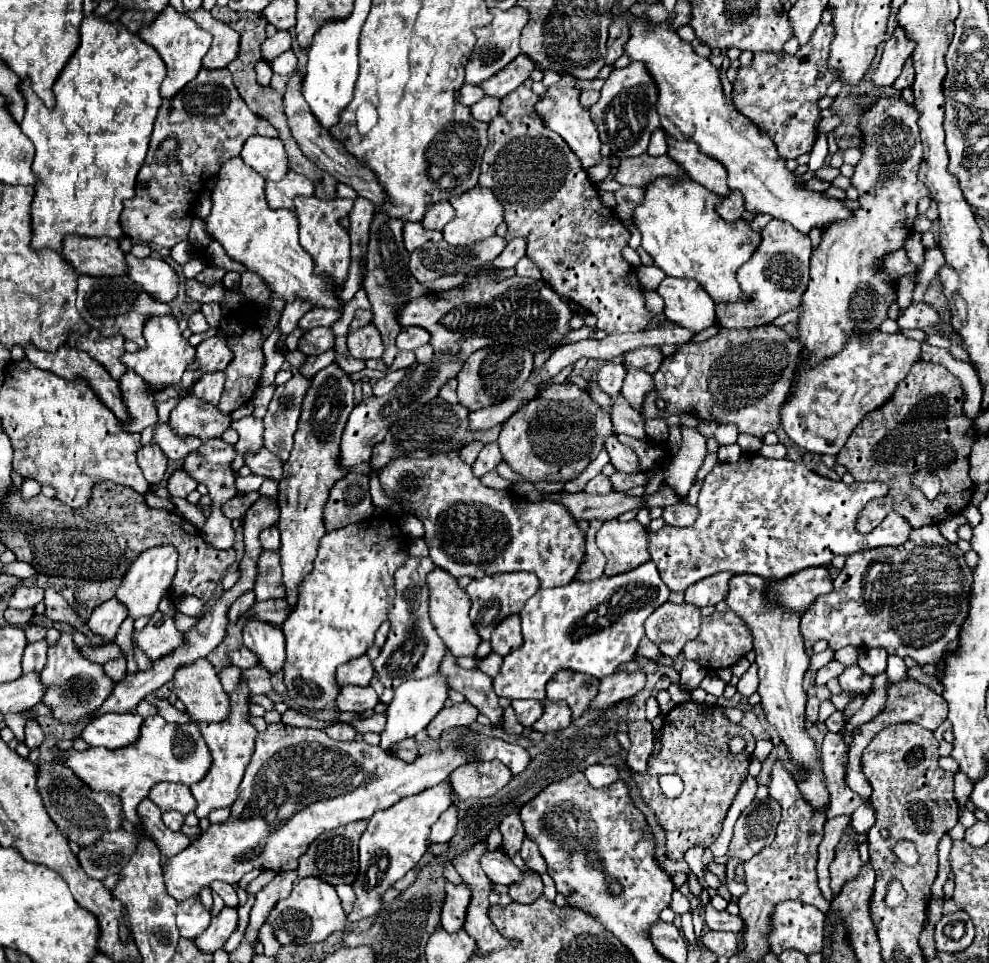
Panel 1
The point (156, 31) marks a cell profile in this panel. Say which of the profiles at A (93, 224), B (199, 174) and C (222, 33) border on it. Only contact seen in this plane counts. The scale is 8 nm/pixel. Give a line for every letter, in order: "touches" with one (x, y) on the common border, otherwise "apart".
A: touches (160, 57)
B: touches (184, 86)
C: touches (202, 29)

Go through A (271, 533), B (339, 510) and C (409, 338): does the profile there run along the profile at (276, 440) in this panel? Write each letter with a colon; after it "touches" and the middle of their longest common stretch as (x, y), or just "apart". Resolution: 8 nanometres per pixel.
A: apart
B: apart
C: apart

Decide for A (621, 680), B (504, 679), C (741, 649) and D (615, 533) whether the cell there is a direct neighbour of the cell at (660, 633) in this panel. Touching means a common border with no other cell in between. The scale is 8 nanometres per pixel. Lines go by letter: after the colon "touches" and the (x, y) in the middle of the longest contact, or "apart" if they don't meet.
A: apart
B: touches (650, 615)
C: touches (693, 637)
D: apart

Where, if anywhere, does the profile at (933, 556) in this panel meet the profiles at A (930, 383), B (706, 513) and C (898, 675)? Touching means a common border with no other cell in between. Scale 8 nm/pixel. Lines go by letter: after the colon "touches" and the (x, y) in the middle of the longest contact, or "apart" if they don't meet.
A: touches (924, 525)
B: touches (881, 546)
C: touches (896, 655)

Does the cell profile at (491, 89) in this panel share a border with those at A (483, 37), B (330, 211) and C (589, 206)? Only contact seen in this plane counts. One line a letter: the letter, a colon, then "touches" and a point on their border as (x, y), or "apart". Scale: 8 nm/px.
A: touches (502, 69)
B: apart
C: touches (512, 90)

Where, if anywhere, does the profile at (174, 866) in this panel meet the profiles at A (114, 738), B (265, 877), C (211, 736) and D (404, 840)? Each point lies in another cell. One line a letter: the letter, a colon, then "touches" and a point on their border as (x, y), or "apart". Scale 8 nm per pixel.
A: apart
B: touches (268, 869)
C: touches (244, 769)
D: touches (405, 797)

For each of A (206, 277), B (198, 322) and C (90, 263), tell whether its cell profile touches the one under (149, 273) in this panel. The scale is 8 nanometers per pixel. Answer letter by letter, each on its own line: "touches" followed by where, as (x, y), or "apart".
A: apart
B: apart
C: touches (127, 263)

